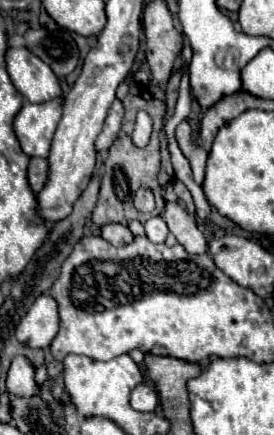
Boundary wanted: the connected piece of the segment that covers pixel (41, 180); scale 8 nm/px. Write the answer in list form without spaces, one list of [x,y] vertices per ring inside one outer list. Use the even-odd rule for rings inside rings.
[[[31,159],[29,163],[29,185],[33,193],[39,193],[47,183],[47,159]]]

